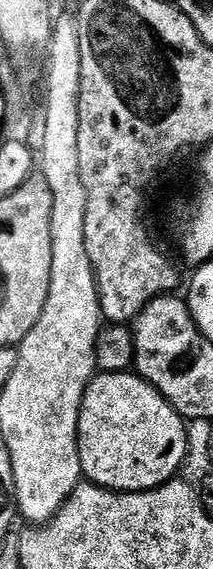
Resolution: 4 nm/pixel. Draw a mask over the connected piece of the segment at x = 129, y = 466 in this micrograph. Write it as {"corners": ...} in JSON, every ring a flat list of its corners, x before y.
{"corners":[[134,371,126,373,96,372,81,399,81,411,79,412,79,458,83,468,83,477,92,485,99,485,102,489,114,489,117,493,140,493,143,489,160,489,162,485,167,484,178,474,175,472,182,467,183,460,187,457,187,428,189,425,184,417,138,373]]}

